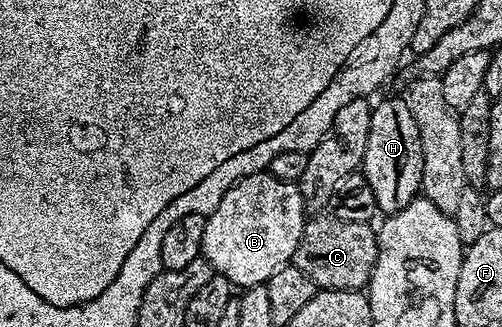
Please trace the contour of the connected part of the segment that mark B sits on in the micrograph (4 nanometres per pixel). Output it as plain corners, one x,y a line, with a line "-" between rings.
268,171
256,172
253,176
246,175
229,187
227,194
223,194
223,198
209,213
203,230
201,256
216,275
227,278
230,285
237,287
238,284
238,289
253,288
257,284
266,285
269,279
279,274
279,270
291,263
303,238
306,223
305,200
301,197
297,184
288,184
286,180
269,175

